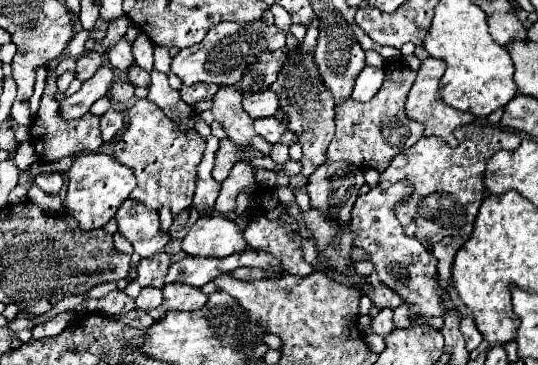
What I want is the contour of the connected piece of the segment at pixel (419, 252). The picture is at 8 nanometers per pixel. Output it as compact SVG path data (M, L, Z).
M392 185L390 189L370 189L366 195L360 195L352 209L350 229L356 235L354 245L362 247L370 253L370 261L380 275L380 281L394 289L404 303L410 305L412 317L430 317L430 315L444 315L448 303L448 295L436 283L436 259L430 251L420 245L414 237L406 237L400 223L394 217L394 205L404 201L412 193L410 185Z

